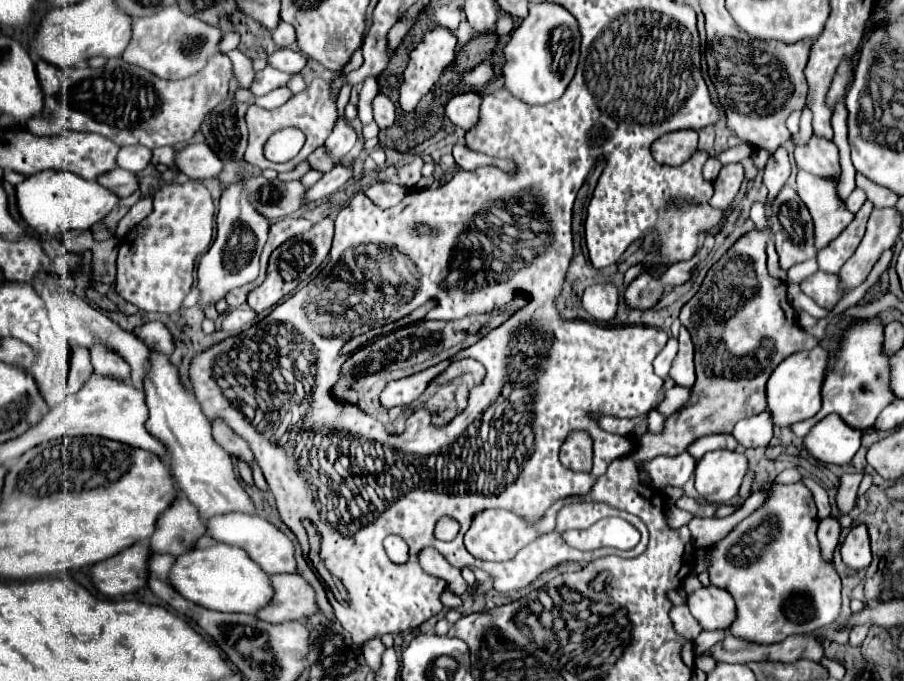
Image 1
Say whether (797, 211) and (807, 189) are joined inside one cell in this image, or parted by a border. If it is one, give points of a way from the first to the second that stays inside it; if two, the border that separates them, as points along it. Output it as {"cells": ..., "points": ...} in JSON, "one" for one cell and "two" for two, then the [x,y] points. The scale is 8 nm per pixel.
{"cells":"two","points":[[796,189],[801,200],[807,205],[810,217],[812,217],[814,245],[818,251]]}

